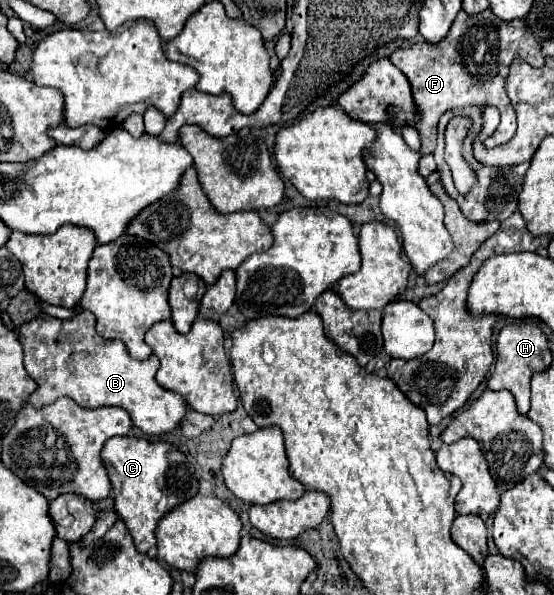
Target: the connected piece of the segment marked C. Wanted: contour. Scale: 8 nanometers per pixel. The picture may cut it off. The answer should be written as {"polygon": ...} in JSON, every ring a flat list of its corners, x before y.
{"polygon":[[136,436,110,438,104,444,100,458,112,482,116,512,120,512,138,552,148,552,154,546,154,530,158,520,174,506,198,494,194,462,190,462,170,442,148,442,146,438]]}

